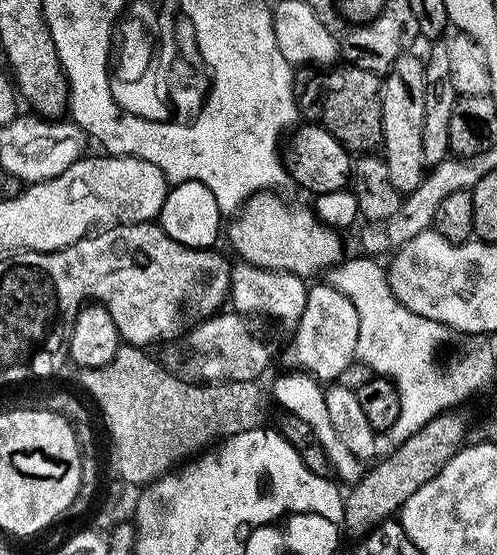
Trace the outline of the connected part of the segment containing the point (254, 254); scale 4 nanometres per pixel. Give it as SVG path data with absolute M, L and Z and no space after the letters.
M257 194L251 196L248 201L243 204L240 208L239 212L235 213L231 217L230 223L232 225L227 225L226 228L226 240L228 236L228 240L232 243L232 248L237 252L239 259L243 261L245 264L253 264L254 266L258 266L259 268L269 268L270 270L278 270L279 272L293 272L295 276L302 276L305 278L311 278L311 276L316 276L319 274L324 274L328 272L329 269L335 267L337 264L341 263L345 259L346 253L344 253L344 244L340 241L341 233L337 231L335 228L329 228L327 224L323 224L320 219L317 218L315 211L311 207L303 208L300 204L283 204L282 201L279 200L279 195L276 194Z

